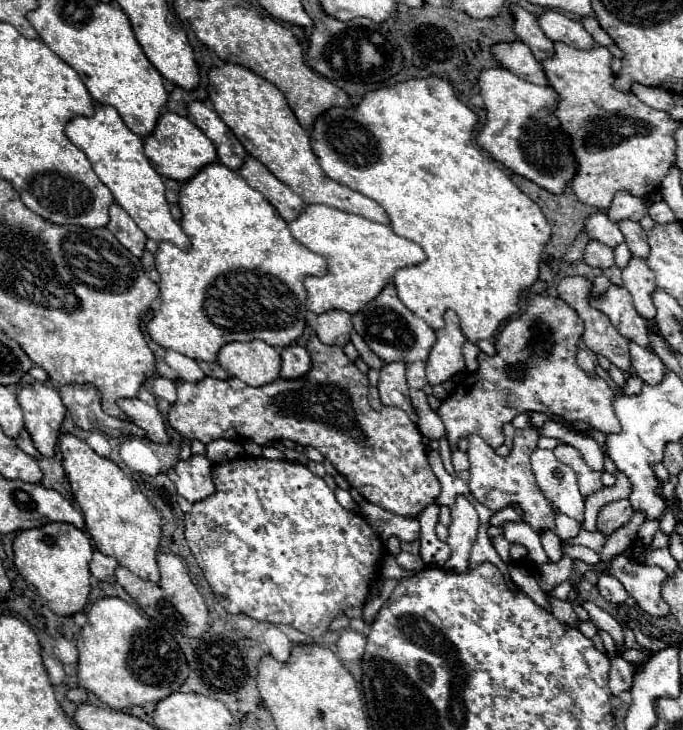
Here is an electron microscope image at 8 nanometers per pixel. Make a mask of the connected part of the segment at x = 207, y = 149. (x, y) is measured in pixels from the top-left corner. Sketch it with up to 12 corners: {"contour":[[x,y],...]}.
{"contour":[[163,113],[143,139],[157,173],[187,181],[217,161],[195,123]]}

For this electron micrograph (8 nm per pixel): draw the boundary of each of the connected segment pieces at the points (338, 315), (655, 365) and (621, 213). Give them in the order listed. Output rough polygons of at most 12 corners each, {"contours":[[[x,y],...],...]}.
{"contours":[[[341,309],[317,317],[325,345],[347,345],[351,315]],[[629,343],[637,377],[649,385],[663,379],[665,365],[651,349]],[[619,191],[607,217],[641,221],[649,209],[649,197]]]}

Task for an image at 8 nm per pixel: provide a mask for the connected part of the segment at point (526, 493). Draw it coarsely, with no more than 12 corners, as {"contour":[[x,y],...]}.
{"contour":[[529,411],[501,457],[469,435],[469,489],[491,511],[519,507],[535,531],[553,529],[529,455],[547,421],[593,431],[583,421]]}

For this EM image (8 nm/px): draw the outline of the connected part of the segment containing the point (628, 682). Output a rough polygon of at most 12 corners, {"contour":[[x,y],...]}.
{"contour":[[609,655],[609,689],[615,697],[633,685],[635,667]]}

